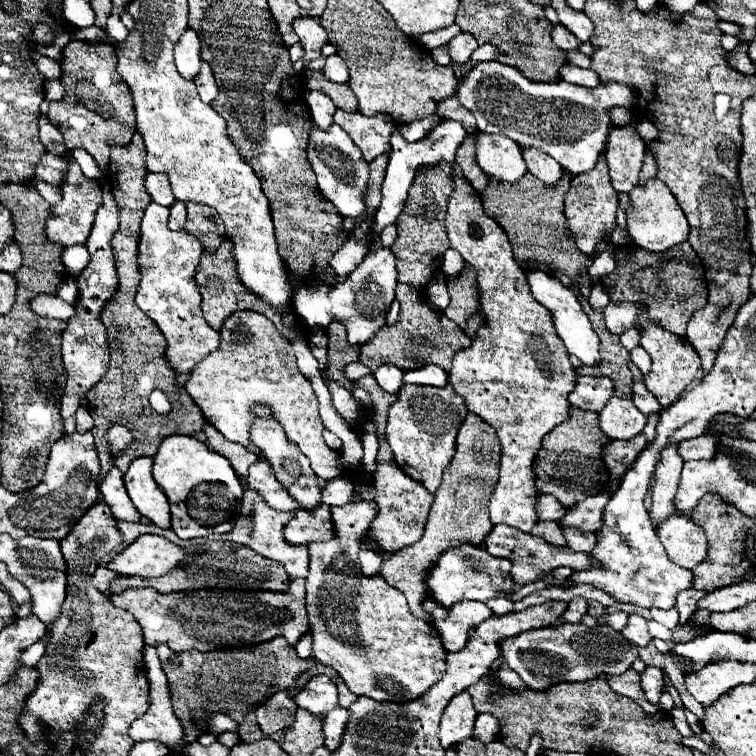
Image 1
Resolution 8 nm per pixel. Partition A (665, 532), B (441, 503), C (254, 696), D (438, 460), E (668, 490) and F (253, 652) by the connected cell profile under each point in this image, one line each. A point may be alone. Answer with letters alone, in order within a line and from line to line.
A
B
C F
D
E

